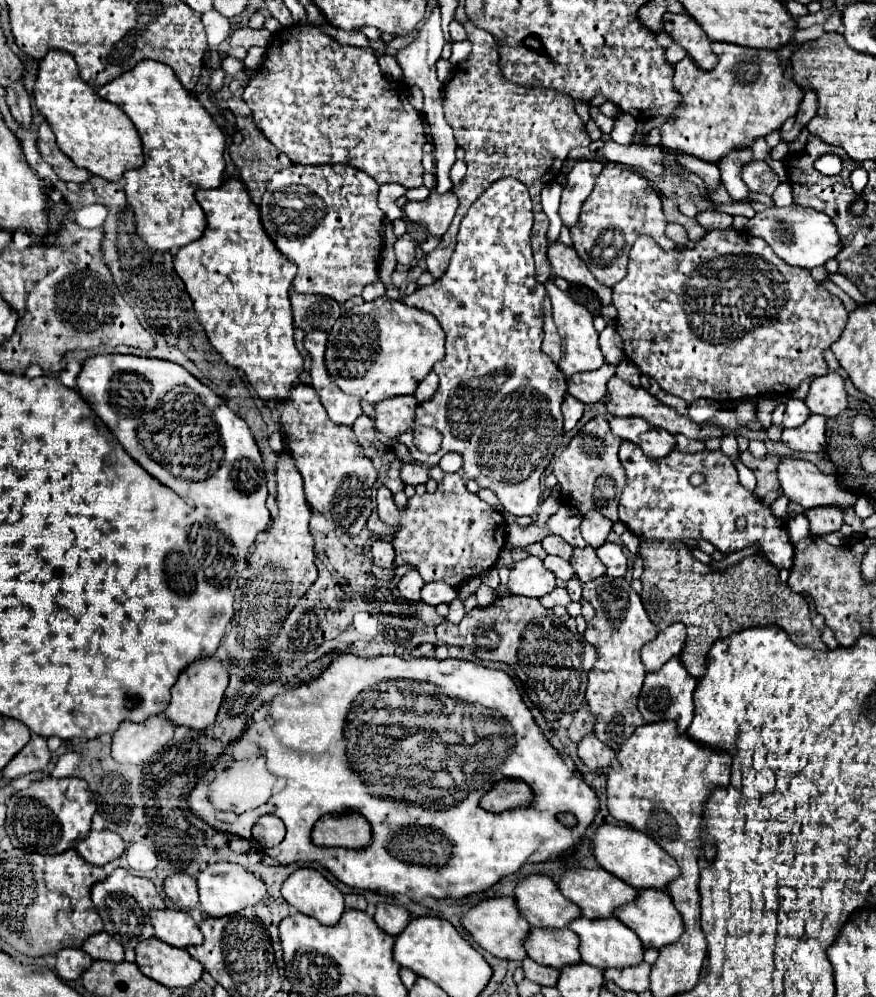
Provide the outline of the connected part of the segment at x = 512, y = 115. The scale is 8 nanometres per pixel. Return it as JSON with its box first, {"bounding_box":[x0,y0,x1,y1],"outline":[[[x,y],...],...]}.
{"bounding_box":[427,20,591,282],"outline":[[[469,20],[463,22],[467,30],[467,40],[471,42],[471,54],[455,66],[453,78],[445,84],[445,116],[451,124],[457,144],[465,150],[465,164],[467,174],[463,180],[453,186],[453,194],[459,198],[459,208],[455,220],[449,226],[449,232],[443,236],[443,242],[427,254],[427,272],[433,278],[443,276],[447,270],[449,258],[457,244],[455,236],[459,230],[459,222],[465,218],[471,204],[491,186],[495,180],[503,176],[511,176],[521,180],[531,194],[533,200],[533,258],[537,268],[537,282],[547,282],[549,276],[549,262],[547,262],[547,226],[549,218],[541,208],[539,194],[545,184],[553,182],[559,176],[559,170],[569,154],[571,148],[589,146],[591,140],[585,132],[583,122],[579,120],[571,96],[563,96],[545,86],[523,86],[507,82],[499,70],[499,48],[495,48],[495,40],[489,32],[475,28]]]}

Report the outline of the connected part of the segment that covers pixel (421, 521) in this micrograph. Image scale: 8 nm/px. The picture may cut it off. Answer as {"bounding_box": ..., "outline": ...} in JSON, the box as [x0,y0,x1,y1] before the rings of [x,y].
{"bounding_box":[377,474,505,588],"outline":[[[445,474],[445,478],[439,482],[439,488],[435,494],[423,494],[423,496],[415,494],[413,498],[409,498],[409,506],[403,512],[395,506],[393,494],[387,488],[379,486],[377,512],[385,524],[399,526],[399,532],[393,540],[393,548],[397,554],[395,566],[403,566],[403,564],[413,566],[421,574],[425,584],[445,582],[445,584],[457,588],[463,580],[479,576],[481,572],[493,568],[499,558],[499,552],[505,544],[505,528],[501,528],[505,524],[505,518],[495,508],[491,508],[487,502],[483,502],[477,494],[467,492],[459,474]]]}

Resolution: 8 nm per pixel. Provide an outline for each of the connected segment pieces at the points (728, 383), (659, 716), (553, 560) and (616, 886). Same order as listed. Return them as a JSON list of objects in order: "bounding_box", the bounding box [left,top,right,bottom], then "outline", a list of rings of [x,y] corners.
[{"bounding_box":[611,230,847,402],"outline":[[[711,230],[707,236],[695,244],[693,250],[671,250],[665,252],[659,248],[655,240],[649,236],[641,236],[629,254],[629,274],[625,280],[613,286],[613,300],[611,304],[617,308],[615,318],[615,330],[623,338],[623,350],[625,356],[629,354],[629,360],[639,368],[641,374],[647,374],[649,378],[657,380],[663,390],[667,390],[673,396],[679,396],[687,402],[693,402],[697,398],[709,398],[709,400],[741,400],[741,398],[757,398],[763,394],[789,394],[799,388],[803,380],[813,380],[817,376],[823,376],[829,372],[827,362],[823,358],[825,350],[831,348],[831,344],[841,336],[845,322],[847,322],[847,310],[843,308],[843,302],[833,296],[829,290],[823,288],[821,282],[813,280],[809,270],[803,268],[791,268],[789,264],[783,264],[771,248],[767,248],[765,240],[759,240],[755,236],[747,236],[747,232],[741,230]]]},{"bounding_box":[639,660,697,732],"outline":[[[669,660],[663,668],[655,674],[645,676],[645,684],[639,696],[639,712],[643,714],[645,722],[663,722],[673,720],[677,724],[677,732],[685,732],[693,720],[693,692],[697,680],[689,676],[679,660]]]},{"bounding_box":[543,556,575,582],"outline":[[[547,556],[547,558],[543,560],[543,564],[547,564],[547,568],[549,568],[559,580],[563,580],[563,582],[575,578],[575,572],[573,572],[571,564],[565,562],[565,560],[559,558],[559,556]]]},{"bounding_box":[557,868,637,918],"outline":[[[577,868],[577,870],[567,870],[561,880],[557,882],[561,894],[575,902],[585,918],[607,918],[613,916],[613,910],[617,906],[623,906],[627,902],[633,902],[637,896],[637,890],[619,880],[617,876],[611,876],[603,868]]]}]

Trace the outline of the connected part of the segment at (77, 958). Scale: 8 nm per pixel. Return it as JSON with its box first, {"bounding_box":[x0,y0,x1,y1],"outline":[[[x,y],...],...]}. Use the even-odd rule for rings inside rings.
{"bounding_box":[57,948,93,980],"outline":[[[63,948],[57,952],[57,974],[63,980],[77,980],[89,966],[93,958],[81,948]]]}

